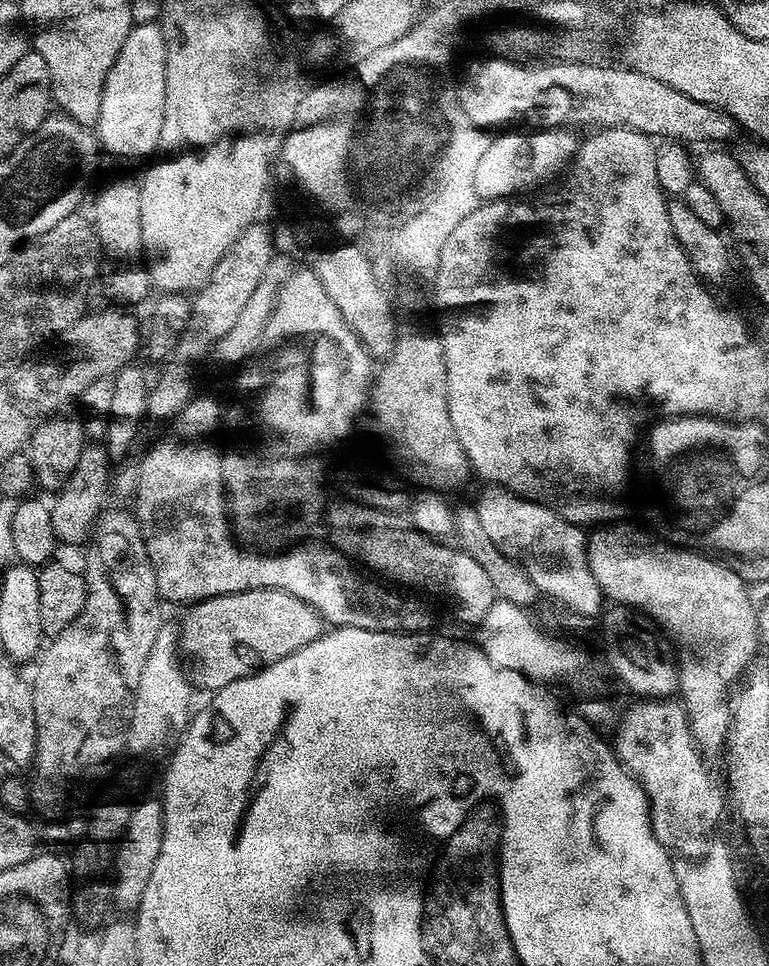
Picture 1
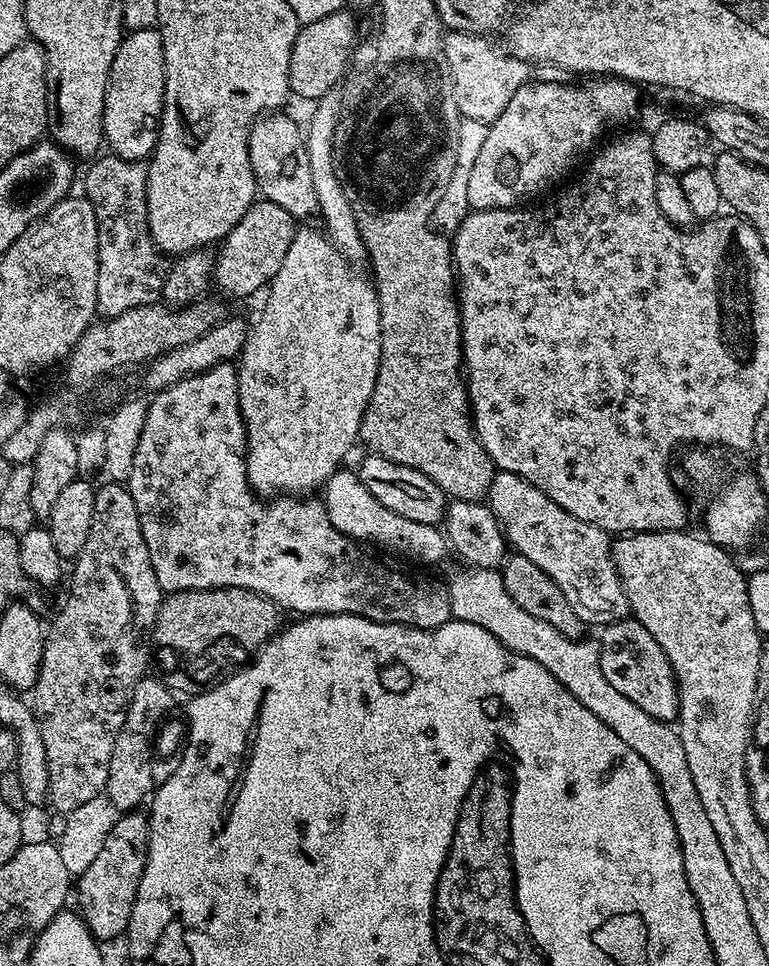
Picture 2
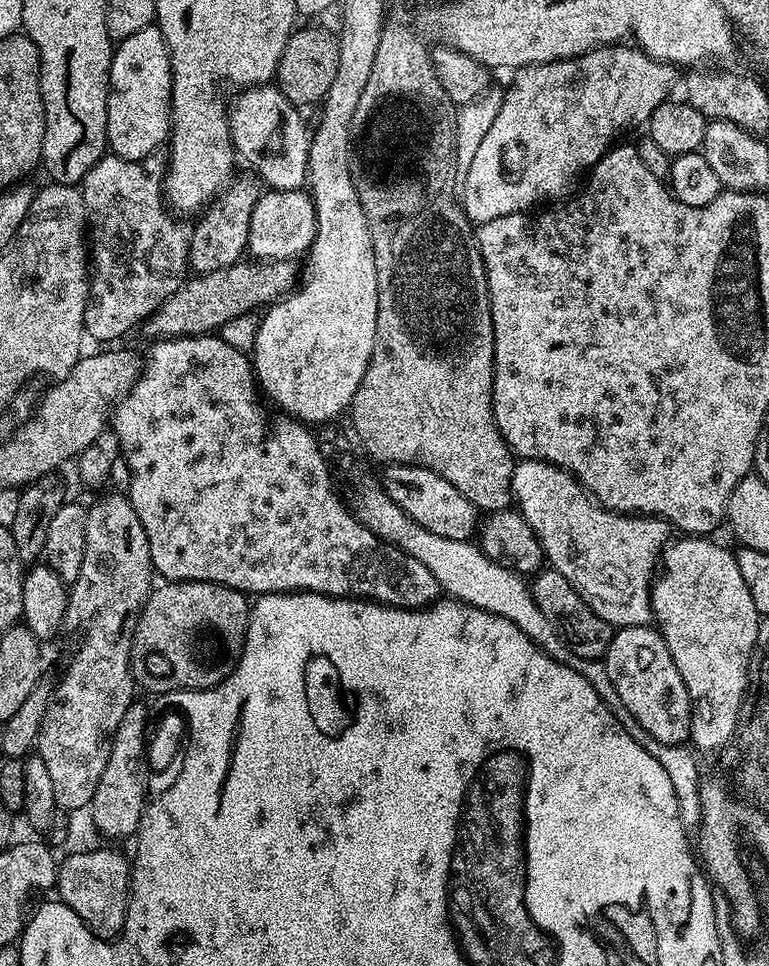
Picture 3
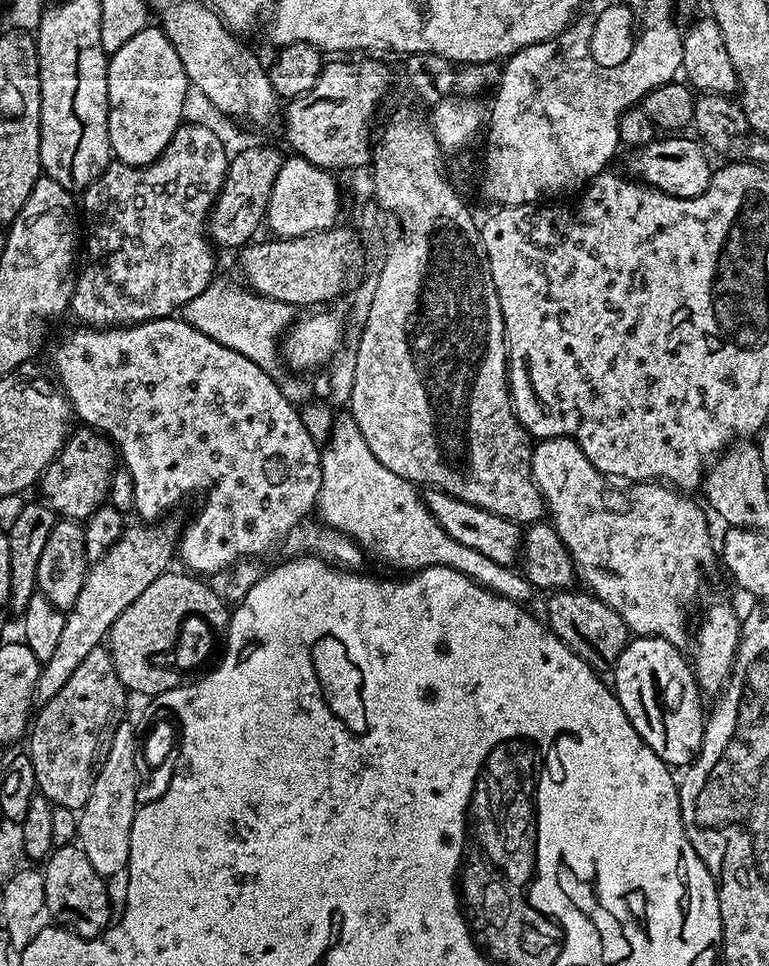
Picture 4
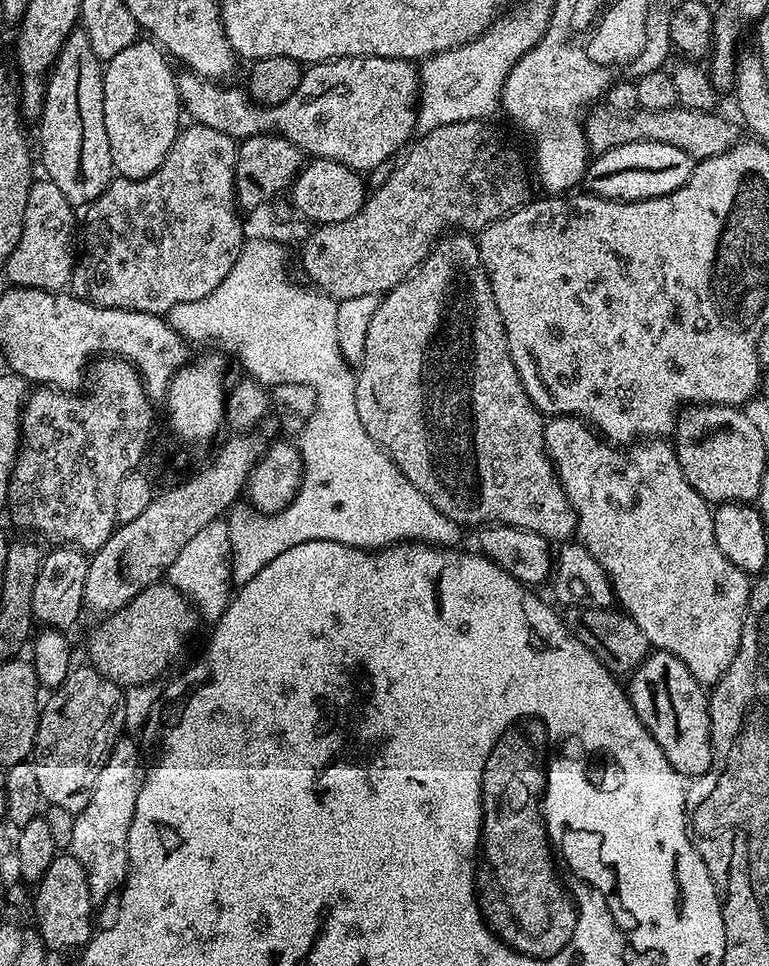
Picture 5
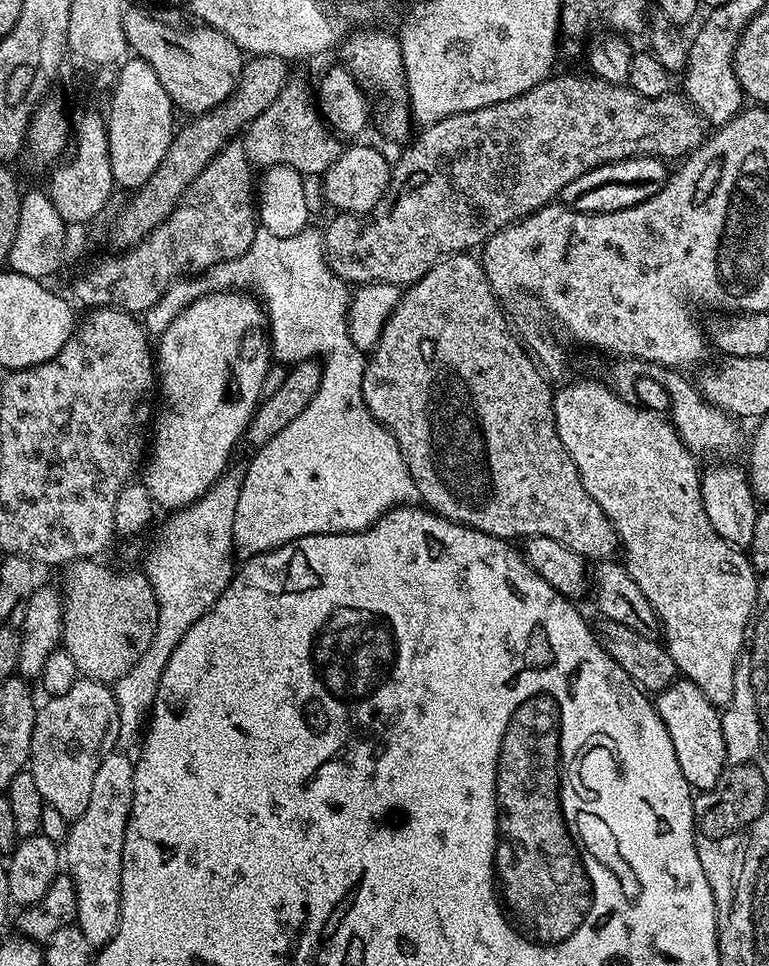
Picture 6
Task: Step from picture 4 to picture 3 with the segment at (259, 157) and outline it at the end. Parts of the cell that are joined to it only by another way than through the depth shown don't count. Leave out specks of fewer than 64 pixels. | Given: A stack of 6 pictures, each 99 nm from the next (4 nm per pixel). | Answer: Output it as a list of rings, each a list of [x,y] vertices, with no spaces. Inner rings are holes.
[[[237,175],[232,183],[203,211],[196,225],[191,225],[188,238],[188,266],[193,273],[203,274],[239,264],[245,255],[250,232],[250,214],[262,194],[262,184],[255,175]]]

